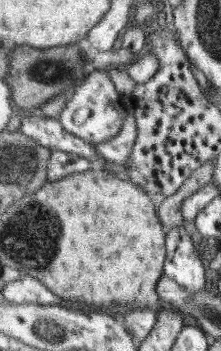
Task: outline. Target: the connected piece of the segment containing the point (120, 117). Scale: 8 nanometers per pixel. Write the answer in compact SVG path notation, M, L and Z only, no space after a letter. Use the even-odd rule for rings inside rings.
M106 69L92 71L88 79L68 99L60 120L64 129L95 145L117 138L125 128L125 121L131 115L129 103L123 101L117 85L111 81Z

